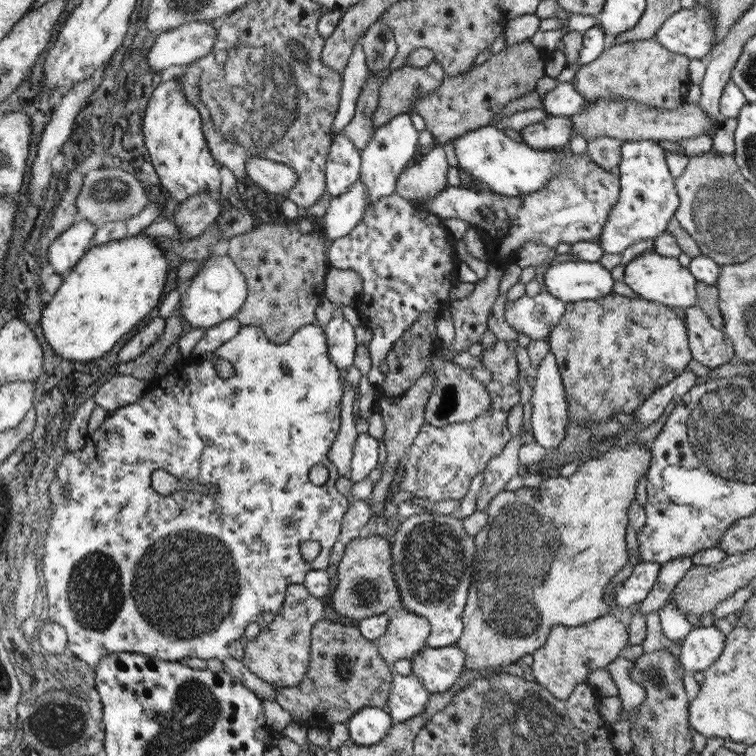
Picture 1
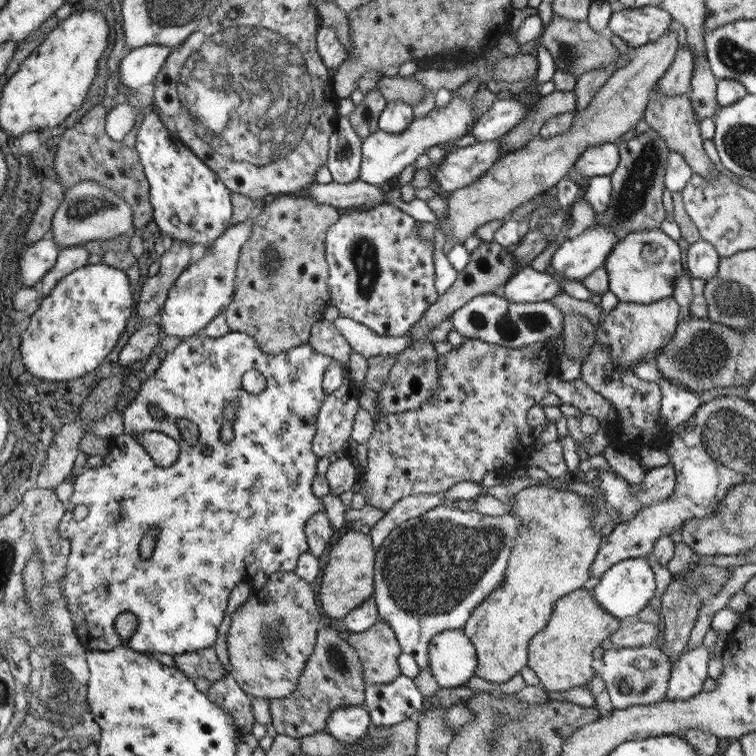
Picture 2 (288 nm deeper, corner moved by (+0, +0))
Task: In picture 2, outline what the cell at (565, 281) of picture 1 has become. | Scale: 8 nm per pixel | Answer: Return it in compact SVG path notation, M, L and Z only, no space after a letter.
M529 266L521 268L501 292L501 296L511 302L551 302L557 294L565 294L561 282L547 272L537 272Z

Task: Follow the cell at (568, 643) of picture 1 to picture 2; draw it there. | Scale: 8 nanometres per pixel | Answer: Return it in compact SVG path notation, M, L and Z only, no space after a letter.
M575 590L565 598L559 598L551 620L545 630L535 634L529 644L529 662L527 666L537 674L541 688L547 692L579 692L593 678L593 658L591 652L595 646L607 644L607 640L623 626L625 622L607 612L593 592Z

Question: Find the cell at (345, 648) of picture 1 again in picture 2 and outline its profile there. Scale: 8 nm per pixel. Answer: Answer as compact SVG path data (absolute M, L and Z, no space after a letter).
M321 626L317 632L317 642L311 658L305 664L303 674L299 676L299 686L287 700L271 700L269 712L273 716L271 724L277 732L277 736L287 738L303 738L311 734L327 732L331 714L335 710L343 710L349 706L365 708L365 666L361 662L359 652L349 644L343 632L337 632L329 626Z

